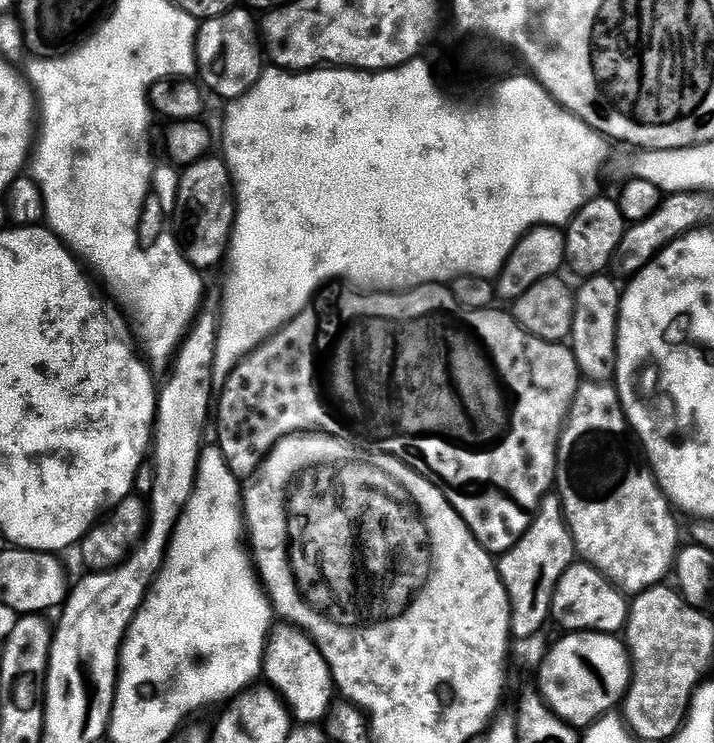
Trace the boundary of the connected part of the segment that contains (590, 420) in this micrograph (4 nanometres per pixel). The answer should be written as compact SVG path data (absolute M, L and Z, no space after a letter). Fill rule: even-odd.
M585 379L576 391L572 408L568 412L568 421L560 431L554 488L560 497L560 505L564 507L564 518L583 563L598 569L625 594L639 594L647 588L665 583L664 575L673 571L678 545L681 543L680 528L672 517L673 505L630 435L628 417L624 415L620 396L611 383Z

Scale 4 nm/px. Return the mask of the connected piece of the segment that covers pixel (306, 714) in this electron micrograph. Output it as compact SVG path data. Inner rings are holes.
M287 622L273 627L272 631L268 633L264 645L262 676L265 681L269 680L267 683L287 705L291 719L297 725L316 724L319 720L321 723L332 708L334 685L332 683L332 671L326 658L305 632Z

